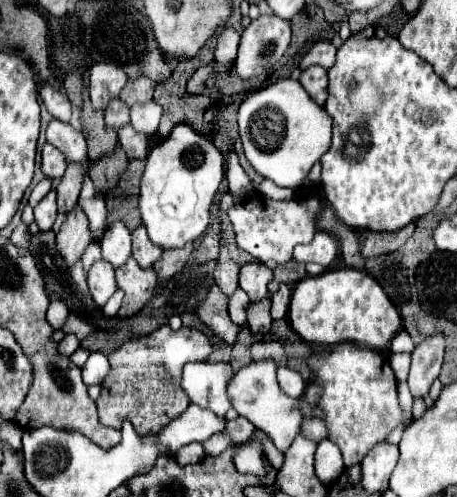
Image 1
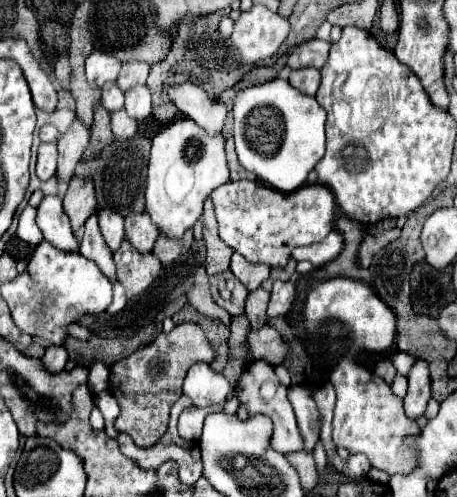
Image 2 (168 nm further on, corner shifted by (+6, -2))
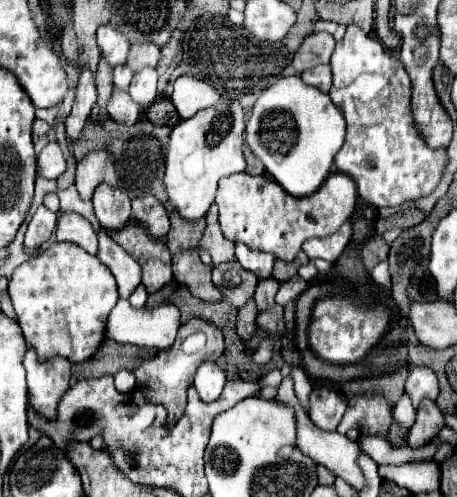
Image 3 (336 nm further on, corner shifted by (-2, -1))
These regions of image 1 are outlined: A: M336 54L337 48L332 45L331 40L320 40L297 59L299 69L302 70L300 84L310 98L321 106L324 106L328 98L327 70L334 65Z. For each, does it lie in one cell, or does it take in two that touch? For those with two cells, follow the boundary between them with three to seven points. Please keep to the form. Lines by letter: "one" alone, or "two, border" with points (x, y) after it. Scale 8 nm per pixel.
A: two, border (327, 69), (314, 64), (302, 70)

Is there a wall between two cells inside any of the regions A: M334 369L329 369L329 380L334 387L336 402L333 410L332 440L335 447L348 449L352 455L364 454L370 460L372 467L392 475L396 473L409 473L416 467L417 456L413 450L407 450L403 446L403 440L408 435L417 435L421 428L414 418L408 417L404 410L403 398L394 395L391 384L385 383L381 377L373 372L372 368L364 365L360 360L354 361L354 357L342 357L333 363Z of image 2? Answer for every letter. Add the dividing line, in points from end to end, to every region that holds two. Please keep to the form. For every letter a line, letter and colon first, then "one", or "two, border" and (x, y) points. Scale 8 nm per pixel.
A: one

